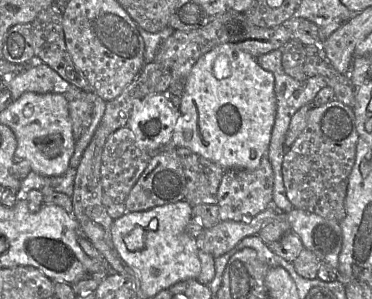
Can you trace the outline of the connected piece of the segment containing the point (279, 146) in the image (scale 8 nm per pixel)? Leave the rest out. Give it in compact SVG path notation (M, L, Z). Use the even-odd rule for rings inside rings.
M280 49L260 55L256 57L256 60L263 69L270 71L273 74L275 80L274 91L277 102L277 112L268 149L268 157L274 172L273 206L280 211L288 213L294 208L294 206L286 196L282 176L283 158L286 151L288 150L285 147L286 134L288 132L292 116L301 107L305 105L311 105L317 93L323 87L327 86L327 83L321 76L312 76L305 80L296 80L286 74L282 66L282 51Z

